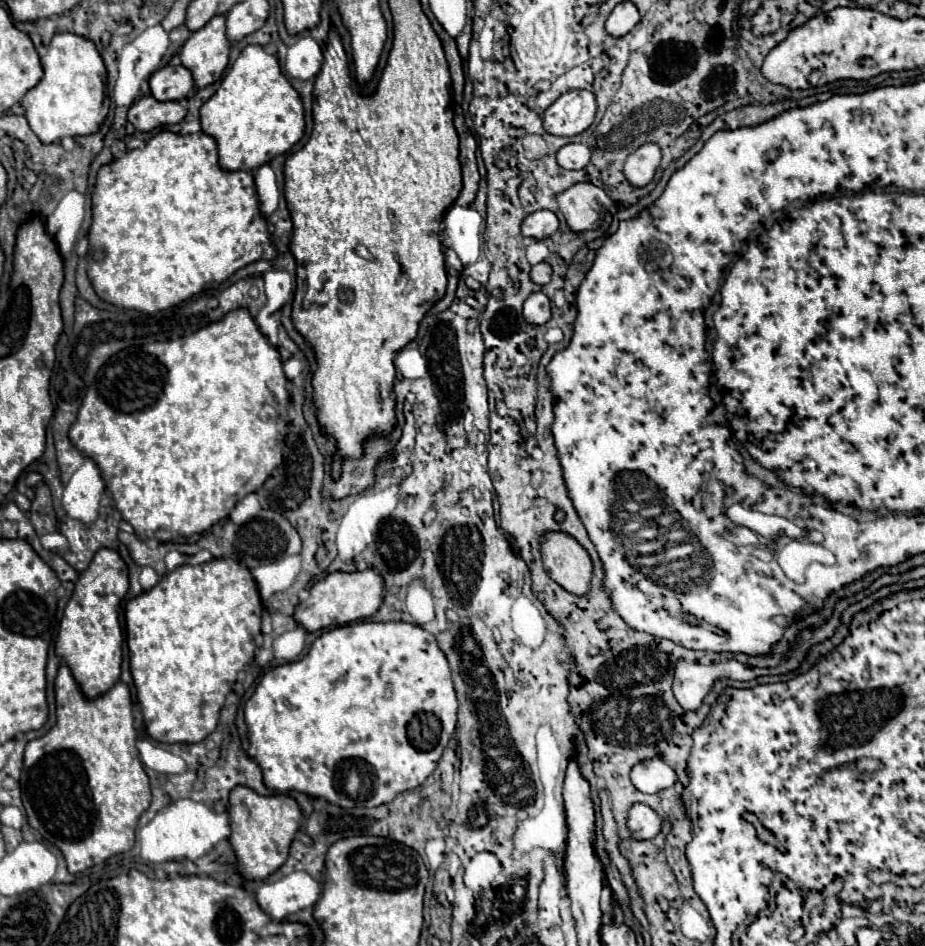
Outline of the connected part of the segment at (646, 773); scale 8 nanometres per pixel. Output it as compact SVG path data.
M658 758L648 760L648 762L638 762L632 768L630 778L632 778L634 786L646 794L658 794L660 790L674 786L678 780L676 772Z

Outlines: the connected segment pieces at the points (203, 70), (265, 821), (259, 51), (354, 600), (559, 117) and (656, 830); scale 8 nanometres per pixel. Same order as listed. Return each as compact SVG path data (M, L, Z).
M214 16L206 26L192 32L180 50L182 64L192 72L198 88L214 84L228 66L230 42L226 38L226 18Z
M236 786L230 792L228 814L232 818L230 844L238 858L238 868L248 880L262 880L276 872L288 858L290 844L300 830L302 810L292 796L260 796L248 786Z
M248 44L226 72L220 90L200 108L200 124L206 134L216 138L222 170L250 172L284 154L304 136L304 106L282 74L278 56L268 54L260 44Z
M374 568L356 572L330 572L326 578L318 580L310 588L310 598L306 600L304 608L302 604L296 606L294 620L308 632L316 632L330 626L350 624L360 618L370 618L374 612L378 612L382 600L384 600L384 580Z
M568 90L544 112L544 128L556 136L576 136L594 122L594 114L594 92Z
M634 804L628 812L628 830L638 840L650 840L660 834L662 818L646 804Z

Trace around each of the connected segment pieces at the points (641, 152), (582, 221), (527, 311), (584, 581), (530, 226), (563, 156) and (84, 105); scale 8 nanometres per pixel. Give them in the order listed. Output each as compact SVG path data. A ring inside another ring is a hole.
M642 144L628 156L624 164L624 176L628 178L628 182L632 182L632 186L646 186L654 178L660 158L662 152L658 144Z
M578 182L556 196L558 206L574 232L594 230L602 216L602 204L598 202L598 188L590 182Z
M534 292L526 298L524 302L524 318L530 324L546 324L552 316L552 302L546 294L542 292Z
M546 534L542 546L544 568L552 580L574 596L586 596L592 582L588 552L568 534Z
M538 210L534 214L528 214L522 222L522 234L542 240L552 236L558 230L558 218L550 210Z
M570 142L558 150L556 160L566 170L580 170L590 162L590 148L580 142Z
M72 32L54 34L46 56L42 56L42 68L44 78L20 102L34 134L44 144L60 142L66 136L96 134L108 116L110 100L106 94L106 66L94 42Z

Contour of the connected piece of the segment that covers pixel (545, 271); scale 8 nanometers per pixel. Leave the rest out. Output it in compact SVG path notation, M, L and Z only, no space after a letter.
M540 262L540 264L532 266L532 270L530 270L530 278L536 284L540 284L540 286L548 284L550 282L550 276L552 276L552 266L548 262Z

